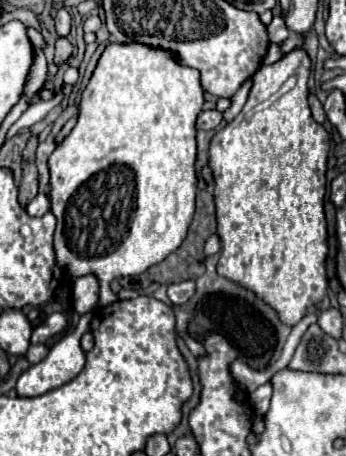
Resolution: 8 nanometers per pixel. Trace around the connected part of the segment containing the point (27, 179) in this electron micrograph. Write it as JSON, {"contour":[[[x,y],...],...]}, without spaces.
{"contour":[[[32,136],[22,152],[22,182],[20,182],[20,192],[18,192],[18,202],[26,206],[36,194],[38,194],[38,170],[34,164],[34,150],[38,146],[38,138]]]}

